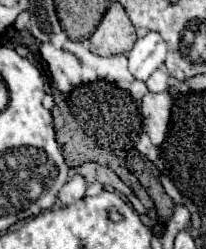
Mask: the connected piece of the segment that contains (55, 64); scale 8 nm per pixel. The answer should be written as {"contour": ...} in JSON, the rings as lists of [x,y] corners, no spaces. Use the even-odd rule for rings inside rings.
{"contour":[[[40,45],[40,57],[48,65],[48,73],[56,89],[68,93],[70,89],[80,85],[80,63],[74,55],[52,45]]]}

